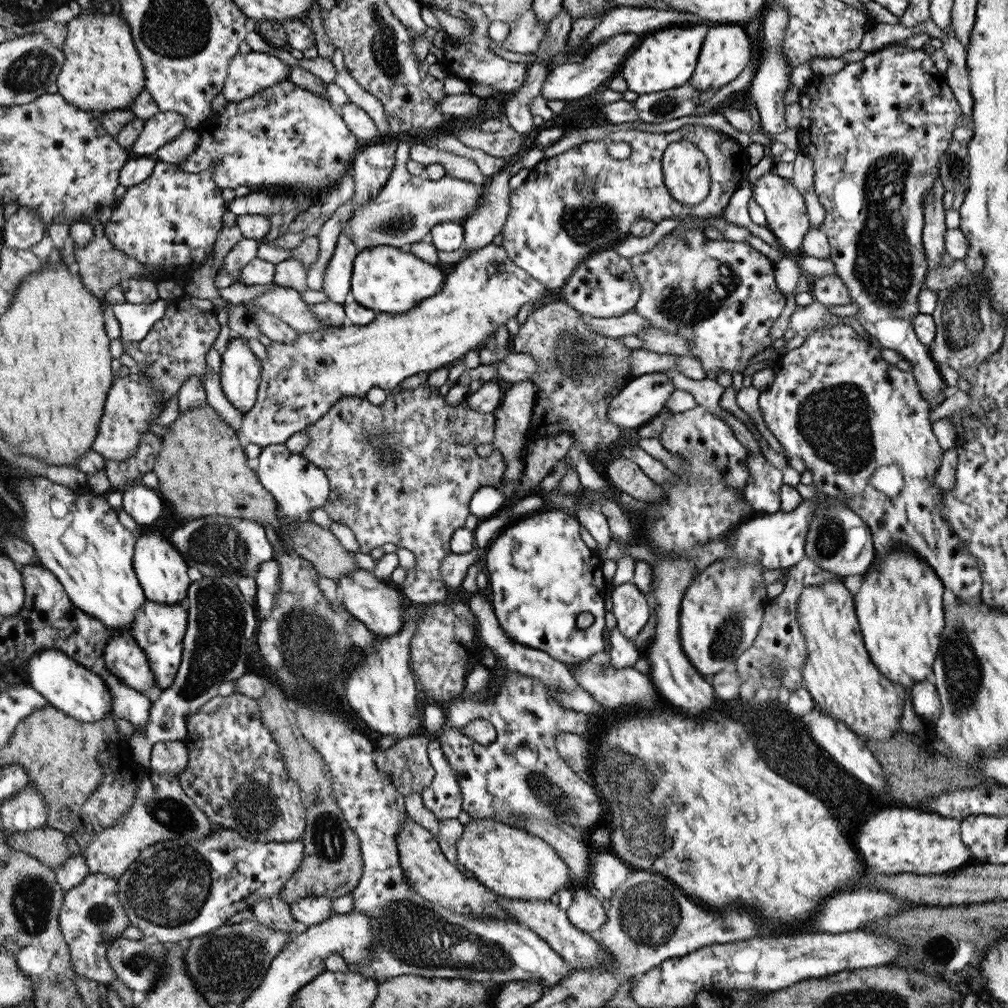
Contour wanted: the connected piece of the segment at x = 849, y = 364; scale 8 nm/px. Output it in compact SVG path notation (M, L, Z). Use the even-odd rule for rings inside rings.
M852 326L822 327L801 346L780 356L774 366L774 382L760 393L759 408L771 433L786 449L786 459L800 457L812 472L813 486L852 509L872 531L876 560L894 547L912 547L926 560L944 585L945 593L968 605L981 601L983 580L974 556L962 546L954 528L938 508L942 490L934 483L942 450L931 428L930 405L918 391L912 371L900 370L882 359L882 351L856 333Z

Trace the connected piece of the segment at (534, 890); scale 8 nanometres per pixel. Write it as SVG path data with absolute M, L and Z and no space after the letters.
M472 819L464 824L462 837L456 844L461 867L472 872L472 878L482 883L494 896L502 895L512 900L550 900L558 890L570 887L570 871L562 857L545 840L496 819Z

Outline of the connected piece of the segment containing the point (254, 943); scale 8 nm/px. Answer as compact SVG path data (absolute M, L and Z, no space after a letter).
M257 919L233 926L224 925L209 935L190 940L190 947L185 952L189 976L210 1006L229 1002L241 1005L263 982L273 960L281 955L293 938L291 932L267 928Z

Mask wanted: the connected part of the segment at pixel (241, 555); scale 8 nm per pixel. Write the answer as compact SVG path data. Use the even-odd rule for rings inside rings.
M220 515L188 520L176 528L169 539L188 562L205 577L228 577L234 581L242 576L254 577L264 562L274 559L274 547L268 541L264 527L258 522Z

